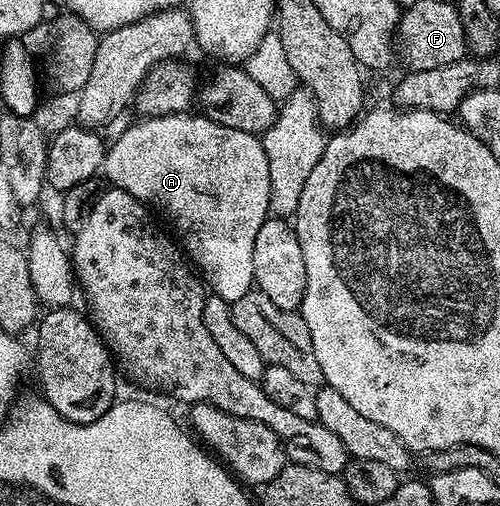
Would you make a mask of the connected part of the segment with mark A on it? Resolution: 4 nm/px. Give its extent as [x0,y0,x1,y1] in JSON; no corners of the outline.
[102,113,272,305]

